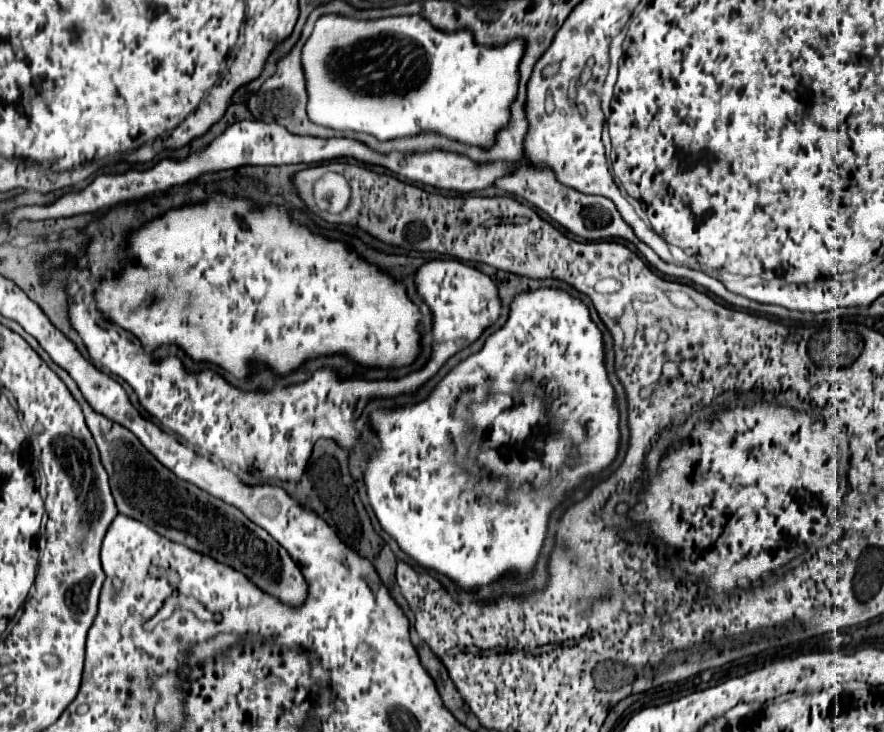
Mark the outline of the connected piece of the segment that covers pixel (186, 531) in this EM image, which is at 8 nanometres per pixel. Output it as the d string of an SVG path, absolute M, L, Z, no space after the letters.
M64 377L64 383L72 397L80 403L86 425L100 449L102 465L110 475L110 487L118 513L142 521L162 537L174 543L182 543L202 555L212 557L218 563L244 573L258 589L276 597L284 605L304 605L308 597L308 583L302 577L298 565L276 539L272 539L262 527L252 523L236 507L226 505L222 499L212 497L188 481L180 481L170 469L158 463L156 457L152 457L152 453L146 451L128 429L92 411L72 377Z

